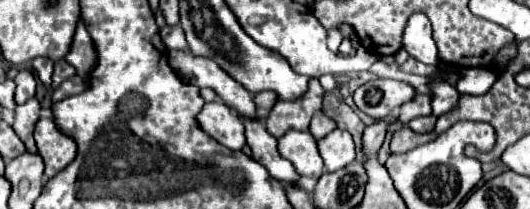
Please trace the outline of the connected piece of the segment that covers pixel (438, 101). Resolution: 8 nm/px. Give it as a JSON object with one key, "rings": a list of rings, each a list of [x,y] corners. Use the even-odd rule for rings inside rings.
{"rings":[[[438,70],[432,76],[434,78],[434,82],[432,82],[432,90],[434,90],[434,94],[432,94],[432,110],[434,110],[436,118],[442,116],[442,114],[448,114],[450,110],[454,110],[458,106],[458,100],[460,100],[460,92],[454,86],[446,84],[440,78],[440,74],[442,74],[442,70]]]}

